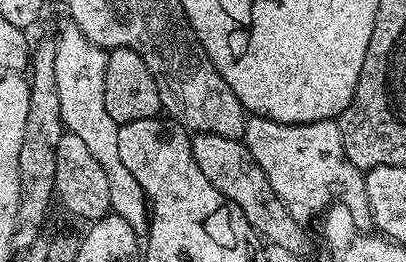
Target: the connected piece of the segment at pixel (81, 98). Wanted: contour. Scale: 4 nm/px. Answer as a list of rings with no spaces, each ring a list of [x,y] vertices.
[[[72,23],[62,29],[55,41],[55,83],[59,94],[61,122],[72,135],[82,138],[83,145],[90,149],[100,167],[107,173],[110,210],[123,217],[139,239],[149,233],[149,202],[142,186],[132,177],[131,171],[123,165],[119,156],[119,124],[108,116],[103,96],[103,80],[106,77],[106,57],[104,48],[90,42],[83,32]]]

